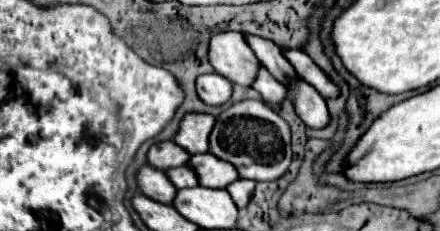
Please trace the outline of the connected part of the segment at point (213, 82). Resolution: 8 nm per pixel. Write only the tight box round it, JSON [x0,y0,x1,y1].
[196,74,232,106]

